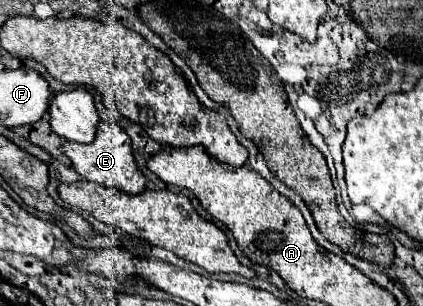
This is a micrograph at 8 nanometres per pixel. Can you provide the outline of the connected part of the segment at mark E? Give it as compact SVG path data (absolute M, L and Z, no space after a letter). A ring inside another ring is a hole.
M100 122L96 130L96 138L90 144L80 142L62 142L62 152L70 158L74 170L90 182L104 184L112 190L122 190L126 194L140 194L146 188L146 178L138 170L134 156L132 156L132 144L128 134L114 122Z

